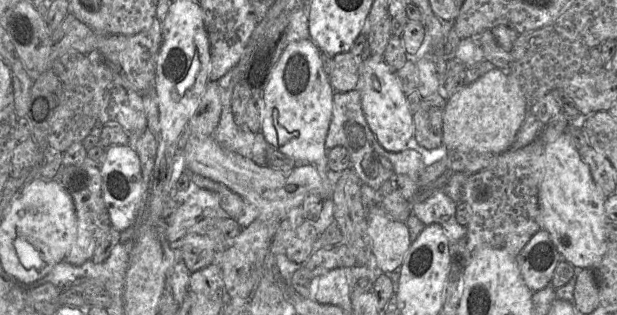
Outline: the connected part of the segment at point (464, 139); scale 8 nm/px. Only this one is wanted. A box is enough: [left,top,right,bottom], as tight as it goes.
[443,67,529,155]

